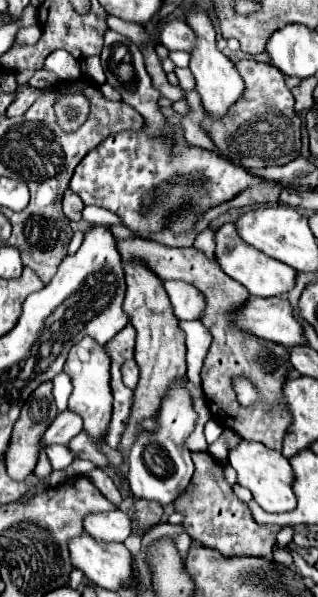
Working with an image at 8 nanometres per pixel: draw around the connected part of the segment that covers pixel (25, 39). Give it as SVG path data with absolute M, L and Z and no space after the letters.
M34 24L34 26L20 28L16 38L18 38L22 44L36 44L36 42L40 40L40 36L42 36L42 28L40 28L38 24Z

